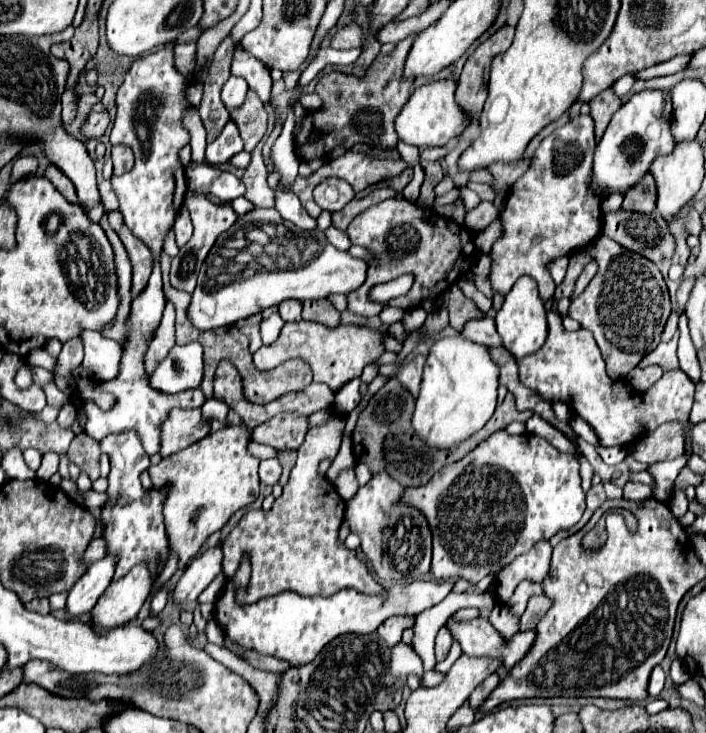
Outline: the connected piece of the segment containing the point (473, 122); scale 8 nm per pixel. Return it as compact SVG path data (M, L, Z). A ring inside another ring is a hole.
M510 25L500 27L494 35L490 35L484 43L480 43L480 45L476 47L476 51L468 57L468 61L466 61L466 65L464 65L464 69L462 69L462 75L460 75L460 79L458 79L456 103L458 103L458 105L460 105L460 109L464 109L464 113L468 115L468 127L466 127L466 129L464 129L464 133L458 137L457 144L452 147L448 155L444 157L446 167L448 167L448 177L452 177L456 187L462 187L462 185L466 185L466 183L468 183L468 175L470 175L470 173L462 173L462 171L458 171L456 161L458 161L460 153L464 151L464 147L466 147L466 145L470 145L470 143L472 143L472 139L478 135L478 117L480 117L482 105L484 105L486 95L488 95L488 89L484 89L484 87L486 87L486 81L488 81L488 79L486 79L486 73L488 73L488 69L490 69L490 61L492 61L492 57L494 57L494 55L498 55L498 53L502 53L502 51L506 51L506 49L510 47L512 37L514 37L514 27L510 27Z

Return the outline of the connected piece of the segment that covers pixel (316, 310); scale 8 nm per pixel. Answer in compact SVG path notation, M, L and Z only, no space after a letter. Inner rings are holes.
M328 299L304 303L302 317L308 319L308 321L324 323L324 325L328 325L328 327L336 327L336 325L340 323L340 311L336 311L334 305L332 305Z

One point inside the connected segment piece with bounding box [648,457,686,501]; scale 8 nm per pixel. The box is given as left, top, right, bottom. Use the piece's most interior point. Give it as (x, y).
(664, 473)

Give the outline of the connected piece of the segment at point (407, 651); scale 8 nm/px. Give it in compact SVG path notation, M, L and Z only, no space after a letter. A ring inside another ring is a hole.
M396 643L390 647L390 673L396 679L404 679L408 675L416 675L422 683L424 677L424 667L420 655L414 651L412 645L406 643Z

